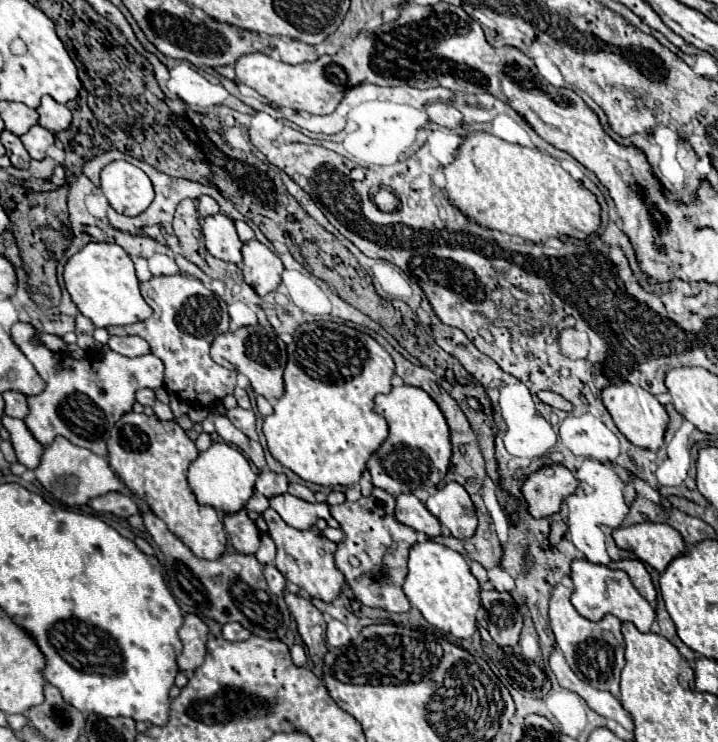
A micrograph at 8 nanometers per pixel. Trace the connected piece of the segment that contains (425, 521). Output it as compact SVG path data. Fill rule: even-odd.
M399 494L395 498L395 502L397 502L395 504L395 520L397 522L411 526L417 532L425 532L429 538L443 534L439 520L413 494Z

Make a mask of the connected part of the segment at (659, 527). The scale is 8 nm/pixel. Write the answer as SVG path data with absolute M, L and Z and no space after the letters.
M641 522L627 528L615 528L613 540L621 550L629 548L641 562L657 572L663 572L675 556L685 552L681 534L663 522Z

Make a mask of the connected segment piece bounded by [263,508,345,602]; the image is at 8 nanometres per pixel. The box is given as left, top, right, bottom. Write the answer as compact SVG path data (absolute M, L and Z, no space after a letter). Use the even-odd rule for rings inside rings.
M267 508L263 512L263 518L269 526L269 536L273 538L275 546L277 546L275 568L285 576L285 580L293 582L301 590L309 592L311 598L319 598L323 602L335 600L345 584L343 574L337 570L335 560L333 560L335 544L329 542L327 538L323 538L315 526L309 530L295 530L291 526L287 526L273 508Z

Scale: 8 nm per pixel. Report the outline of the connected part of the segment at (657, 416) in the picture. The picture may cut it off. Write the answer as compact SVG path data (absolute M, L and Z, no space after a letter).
M623 382L619 386L611 384L611 386L603 388L601 396L603 396L603 404L609 410L615 426L631 444L635 444L639 448L647 448L647 450L659 450L663 446L663 434L665 434L669 416L653 394L649 394L641 386Z

